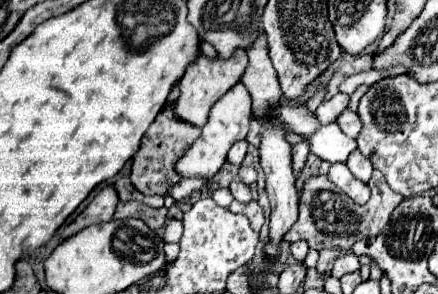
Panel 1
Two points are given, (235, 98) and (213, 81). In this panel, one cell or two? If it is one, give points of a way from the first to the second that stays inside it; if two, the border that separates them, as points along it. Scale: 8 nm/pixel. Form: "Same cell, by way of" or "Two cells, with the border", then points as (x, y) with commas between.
Two cells, with the border (202, 129), (207, 123), (209, 112), (217, 103), (217, 100), (227, 94), (235, 84), (241, 81)

